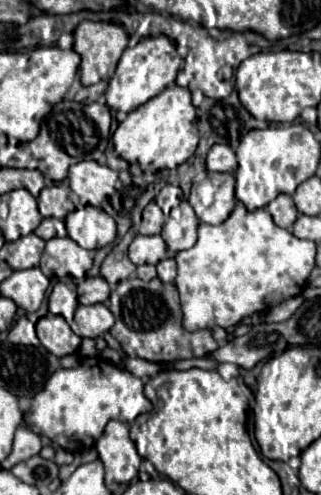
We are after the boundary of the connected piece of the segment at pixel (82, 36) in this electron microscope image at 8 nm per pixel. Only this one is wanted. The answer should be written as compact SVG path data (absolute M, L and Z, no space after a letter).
M81 21L77 25L77 29L73 31L75 37L75 45L73 49L81 55L81 83L83 85L95 85L97 81L103 79L111 79L117 67L117 61L121 57L121 53L127 47L129 35L121 25L115 23L103 23L103 21Z

